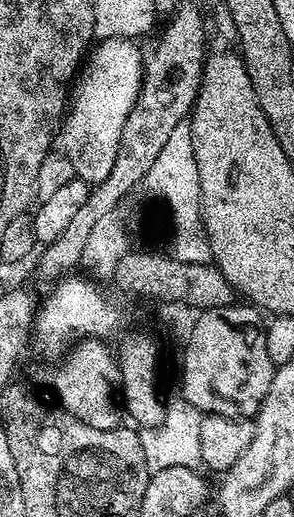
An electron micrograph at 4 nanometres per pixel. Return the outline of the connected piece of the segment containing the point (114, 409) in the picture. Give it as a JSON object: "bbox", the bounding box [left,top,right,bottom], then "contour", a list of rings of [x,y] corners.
{"bbox":[43,338,121,428],"contour":[[[85,338],[76,341],[66,351],[65,357],[52,370],[43,374],[43,382],[51,386],[56,394],[58,405],[67,411],[77,422],[84,422],[93,428],[113,428],[120,425],[121,414],[121,368],[118,357],[107,347],[106,341],[97,338]]]}

